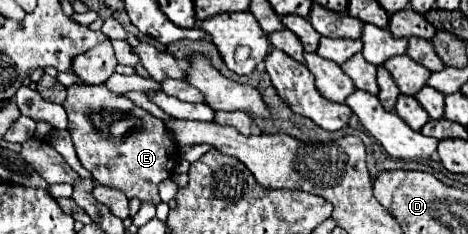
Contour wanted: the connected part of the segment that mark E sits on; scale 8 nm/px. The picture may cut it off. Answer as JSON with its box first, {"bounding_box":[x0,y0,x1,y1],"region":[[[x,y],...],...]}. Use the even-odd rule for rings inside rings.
{"bounding_box":[64,85,176,203],"region":[[[72,85],[64,101],[64,109],[70,121],[70,135],[80,163],[92,173],[94,181],[106,187],[114,187],[126,193],[128,199],[138,197],[142,203],[160,203],[158,185],[168,179],[174,171],[174,153],[176,145],[166,135],[164,123],[150,115],[148,111],[136,107],[124,95],[110,93],[104,85]],[[112,115],[120,115],[122,121],[140,119],[142,127],[132,129],[130,133],[116,137],[112,133],[112,123],[120,121]]]}

